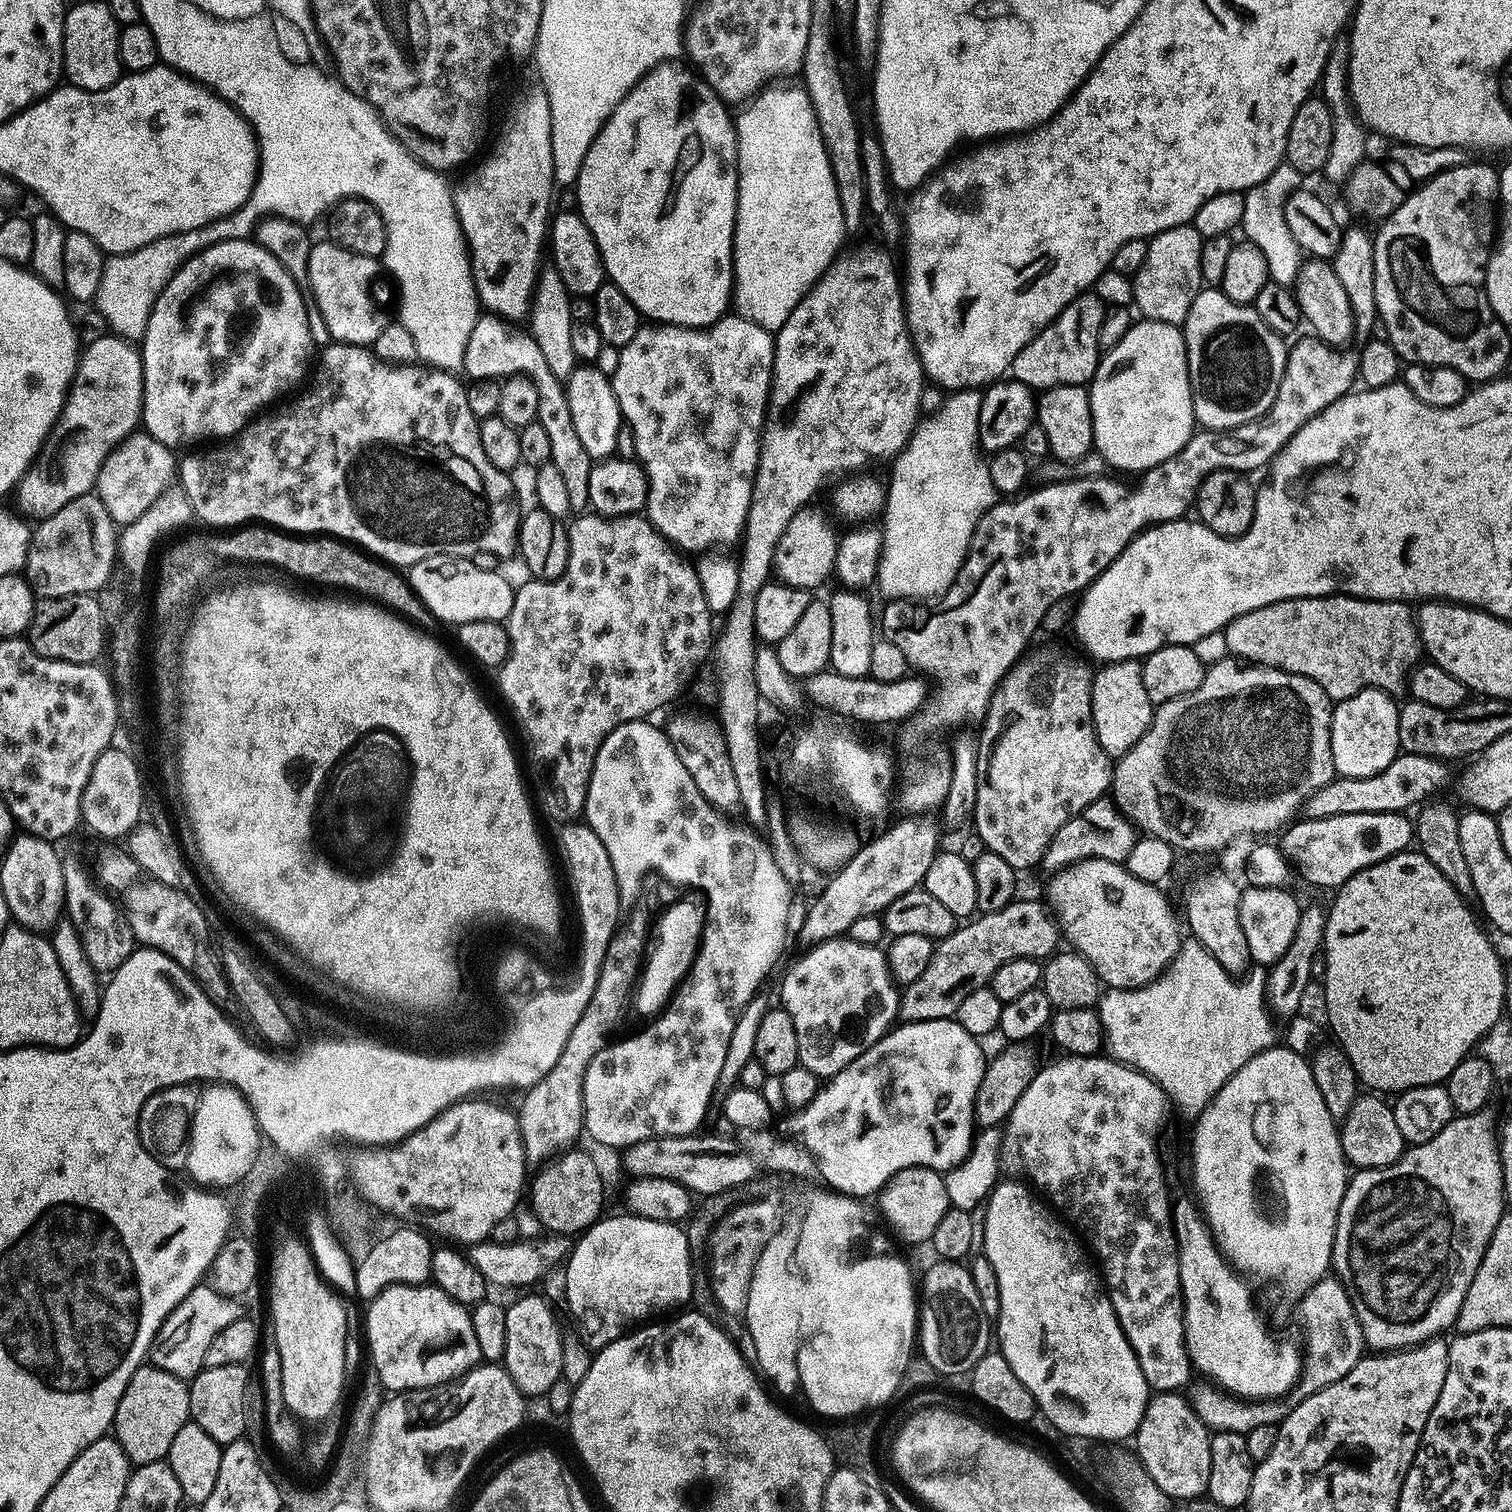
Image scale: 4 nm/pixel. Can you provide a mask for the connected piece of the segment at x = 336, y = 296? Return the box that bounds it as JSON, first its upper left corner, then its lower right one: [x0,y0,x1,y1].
[308,242,382,346]

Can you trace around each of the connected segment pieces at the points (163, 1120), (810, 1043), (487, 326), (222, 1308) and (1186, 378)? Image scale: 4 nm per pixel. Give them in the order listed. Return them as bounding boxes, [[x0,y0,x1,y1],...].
[[136,1076,255,1158],[779,938,901,1078],[463,315,594,510],[150,1284,241,1382],[1088,318,1197,474]]

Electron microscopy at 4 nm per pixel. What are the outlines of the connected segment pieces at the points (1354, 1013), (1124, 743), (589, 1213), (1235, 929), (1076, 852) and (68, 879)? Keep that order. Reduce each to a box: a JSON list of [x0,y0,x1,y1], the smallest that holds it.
[[1322,850,1504,1094],[1092,660,1154,758],[530,1150,604,1234],[1184,872,1250,974],[1042,798,1138,874],[63,855,134,974]]

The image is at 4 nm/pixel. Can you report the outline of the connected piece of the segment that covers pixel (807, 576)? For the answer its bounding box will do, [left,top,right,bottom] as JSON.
[774,507,842,590]

